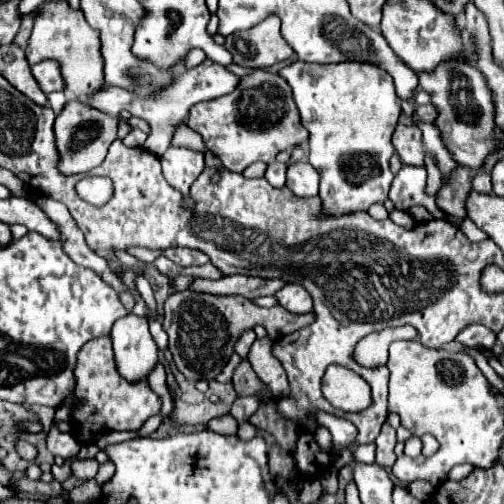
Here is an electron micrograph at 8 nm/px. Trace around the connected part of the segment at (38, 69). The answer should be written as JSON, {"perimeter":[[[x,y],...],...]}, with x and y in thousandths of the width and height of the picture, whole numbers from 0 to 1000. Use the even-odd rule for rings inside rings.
{"perimeter":[[[77,123],[77,127],[62,131],[62,139],[65,139],[73,167],[81,171],[81,179],[89,187],[101,187],[109,179],[125,179],[125,155],[117,147],[113,123]]]}

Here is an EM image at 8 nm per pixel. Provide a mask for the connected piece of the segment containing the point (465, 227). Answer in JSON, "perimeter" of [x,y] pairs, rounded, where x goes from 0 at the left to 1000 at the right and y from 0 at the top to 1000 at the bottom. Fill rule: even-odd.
{"perimeter":[[[931,433],[919,437],[915,456],[919,456],[919,464],[923,464],[935,480],[954,480],[954,476],[966,476],[966,472],[970,472],[970,468],[966,468],[958,456],[950,456],[950,452],[931,437]]]}

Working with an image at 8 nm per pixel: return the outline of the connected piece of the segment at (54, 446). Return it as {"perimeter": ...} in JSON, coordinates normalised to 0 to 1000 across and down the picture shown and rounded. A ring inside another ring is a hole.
{"perimeter":[[[109,837],[101,841],[101,853],[93,857],[93,893],[105,905],[117,905],[125,913],[137,913],[137,909],[153,905],[157,889],[161,889],[161,881],[157,881],[157,873],[145,861],[125,861],[113,849]]]}

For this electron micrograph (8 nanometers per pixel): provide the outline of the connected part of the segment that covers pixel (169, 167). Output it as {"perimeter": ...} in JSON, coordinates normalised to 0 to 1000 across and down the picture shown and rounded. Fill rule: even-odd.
{"perimeter":[[[343,290],[323,306],[319,325],[323,325],[327,357],[363,385],[371,385],[379,365],[407,333],[399,302],[375,294],[343,294]]]}

